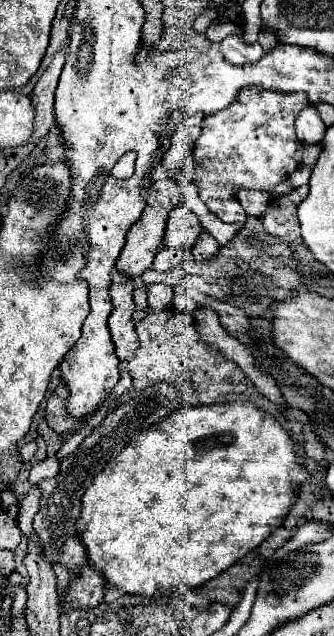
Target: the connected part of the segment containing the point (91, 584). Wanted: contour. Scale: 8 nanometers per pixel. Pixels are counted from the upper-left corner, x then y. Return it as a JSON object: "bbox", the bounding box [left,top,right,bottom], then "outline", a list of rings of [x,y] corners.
{"bbox":[62,563,106,609],"outline":[[[88,563],[82,569],[82,577],[76,577],[72,581],[68,595],[62,599],[62,605],[64,609],[96,607],[104,599],[104,587],[106,587],[106,581],[102,573],[92,563]]]}

